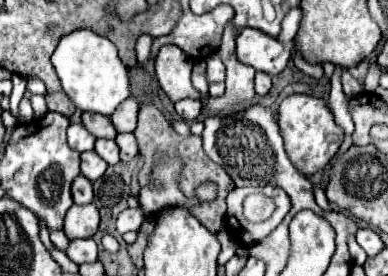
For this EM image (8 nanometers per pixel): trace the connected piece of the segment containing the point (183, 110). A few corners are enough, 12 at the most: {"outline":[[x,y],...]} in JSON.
{"outline":[[200,100],[176,102],[176,114],[192,122],[202,112]]}

